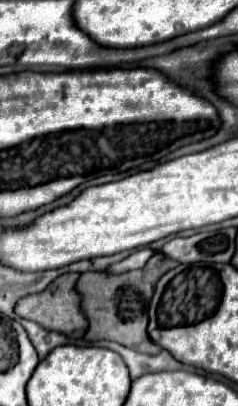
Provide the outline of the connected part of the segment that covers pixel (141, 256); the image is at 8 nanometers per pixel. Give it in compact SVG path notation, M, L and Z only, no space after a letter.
M140 248L140 250L132 252L128 258L124 258L124 260L120 260L120 262L108 266L104 272L106 272L106 274L124 274L124 272L130 272L130 270L138 270L138 268L142 268L142 266L148 262L148 258L150 258L152 254L154 254L154 250L150 250L150 248Z

